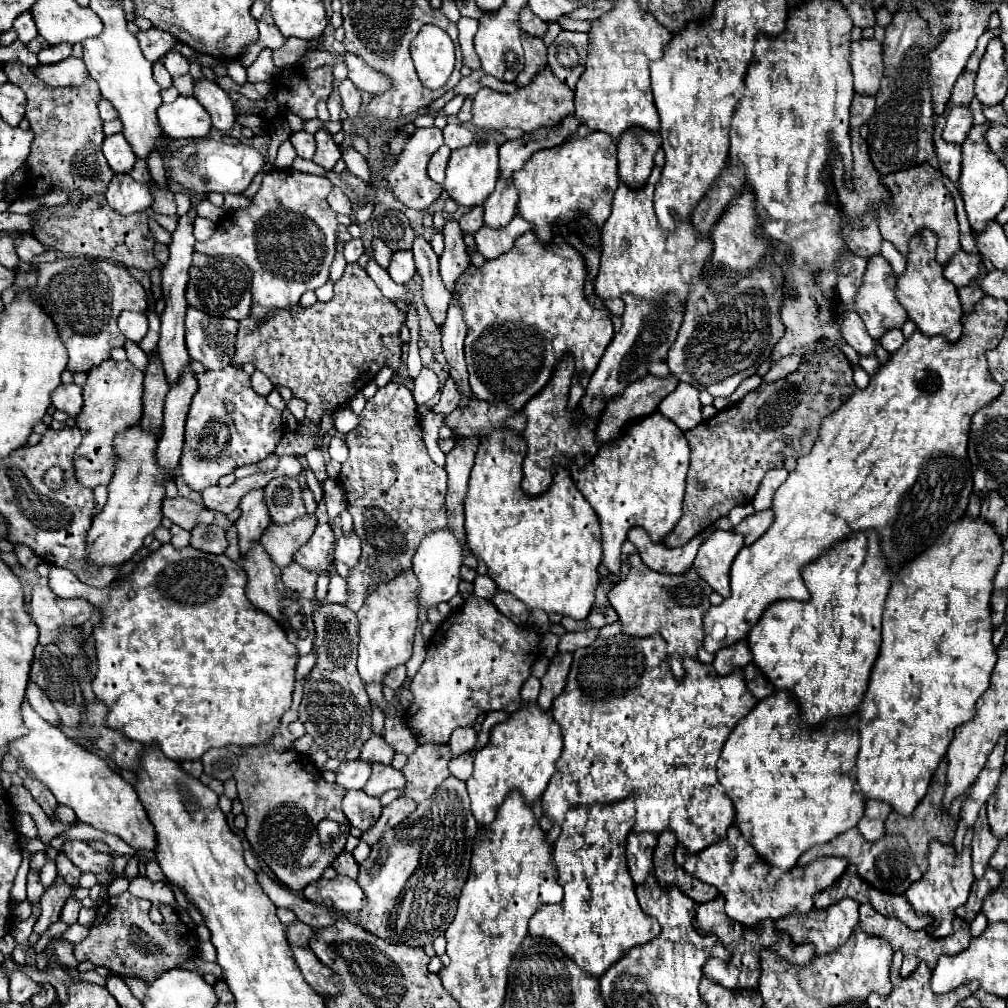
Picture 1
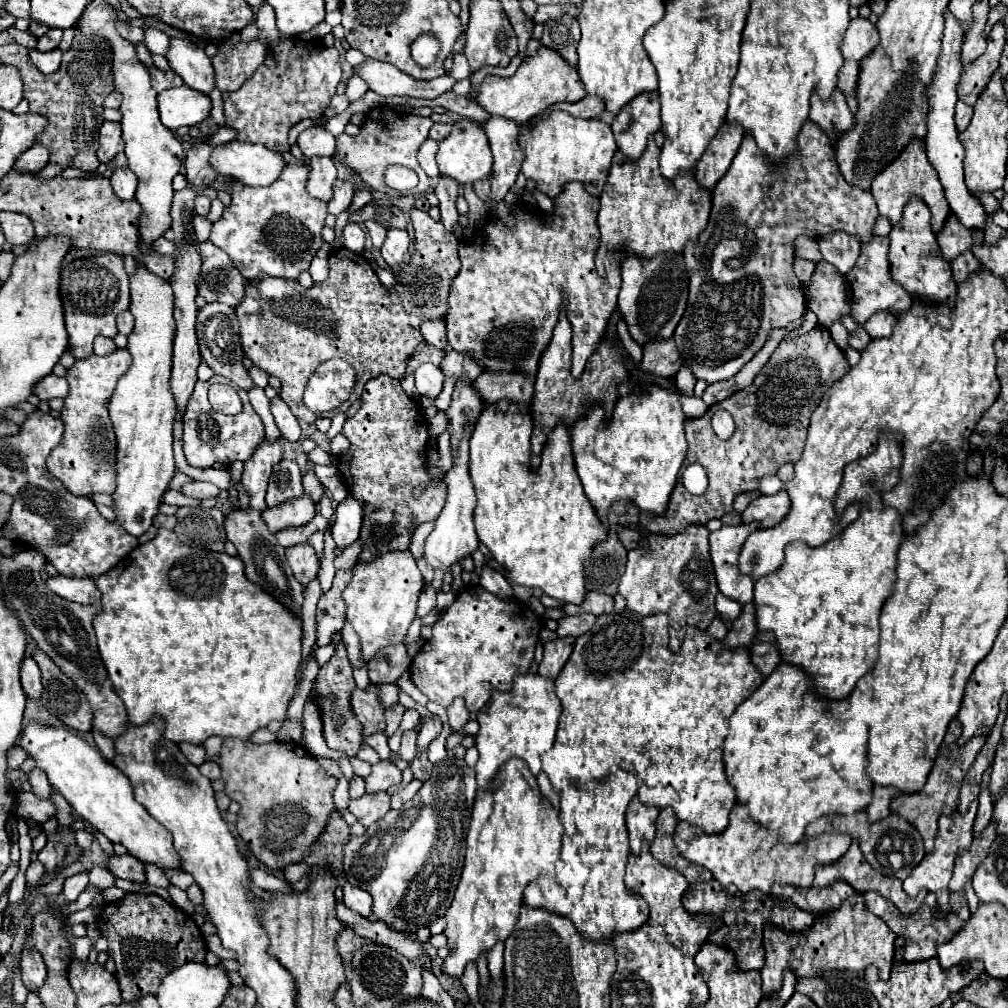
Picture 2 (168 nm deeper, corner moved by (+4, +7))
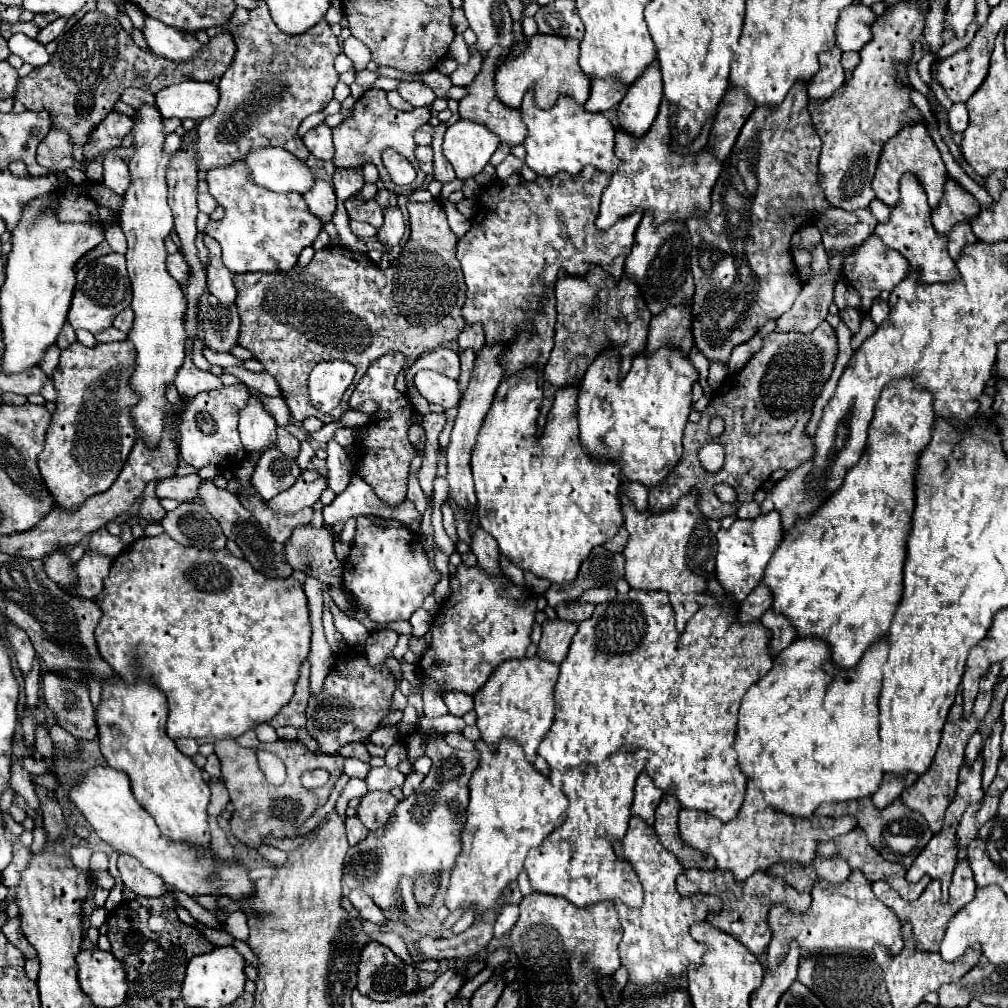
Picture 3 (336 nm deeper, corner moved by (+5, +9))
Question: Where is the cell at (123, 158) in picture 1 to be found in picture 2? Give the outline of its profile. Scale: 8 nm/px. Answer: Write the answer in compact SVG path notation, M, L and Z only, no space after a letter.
M103 122L99 132L99 150L97 158L99 162L109 162L125 148L125 142L121 138L121 124L119 122Z

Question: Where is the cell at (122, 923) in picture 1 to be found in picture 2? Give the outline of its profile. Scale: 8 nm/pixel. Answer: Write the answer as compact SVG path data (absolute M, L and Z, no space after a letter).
M127 894L117 902L103 908L97 918L101 934L109 942L109 956L117 964L117 982L123 994L123 1002L137 1002L139 996L157 994L161 980L183 966L185 962L205 960L205 940L195 920L185 912L169 906L157 894Z

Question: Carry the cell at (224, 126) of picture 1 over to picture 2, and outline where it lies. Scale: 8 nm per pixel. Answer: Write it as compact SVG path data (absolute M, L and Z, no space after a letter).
M169 38L169 48L165 54L169 66L173 72L177 72L183 82L199 90L203 94L209 94L215 88L215 78L213 78L213 66L211 60L207 58L205 50L201 46L195 46L187 38Z

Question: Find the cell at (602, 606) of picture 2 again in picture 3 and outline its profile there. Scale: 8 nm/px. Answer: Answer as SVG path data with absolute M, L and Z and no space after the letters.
M592 588L588 592L584 592L578 600L584 604L584 602L590 602L590 604L600 604L600 602L608 602L610 599L609 588Z

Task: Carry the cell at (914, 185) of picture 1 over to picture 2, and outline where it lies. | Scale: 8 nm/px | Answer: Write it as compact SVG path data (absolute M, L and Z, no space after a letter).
M923 140L909 142L909 146L905 146L905 150L899 154L899 158L893 164L889 164L879 176L875 176L875 180L871 184L871 194L873 194L873 198L877 202L879 214L889 218L891 224L899 222L903 206L909 202L911 196L921 198L929 206L929 210L933 214L933 232L939 232L943 228L943 224L945 224L945 220L947 220L947 216L951 212L949 206L947 206L947 200L945 200L939 176L937 176L935 168L931 166L929 158L927 158Z

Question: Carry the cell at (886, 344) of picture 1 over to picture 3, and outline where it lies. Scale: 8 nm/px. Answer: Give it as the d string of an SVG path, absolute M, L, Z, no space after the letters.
M874 300L868 316L872 318L872 322L874 322L876 326L882 326L882 322L888 318L888 304L882 302L882 300Z

